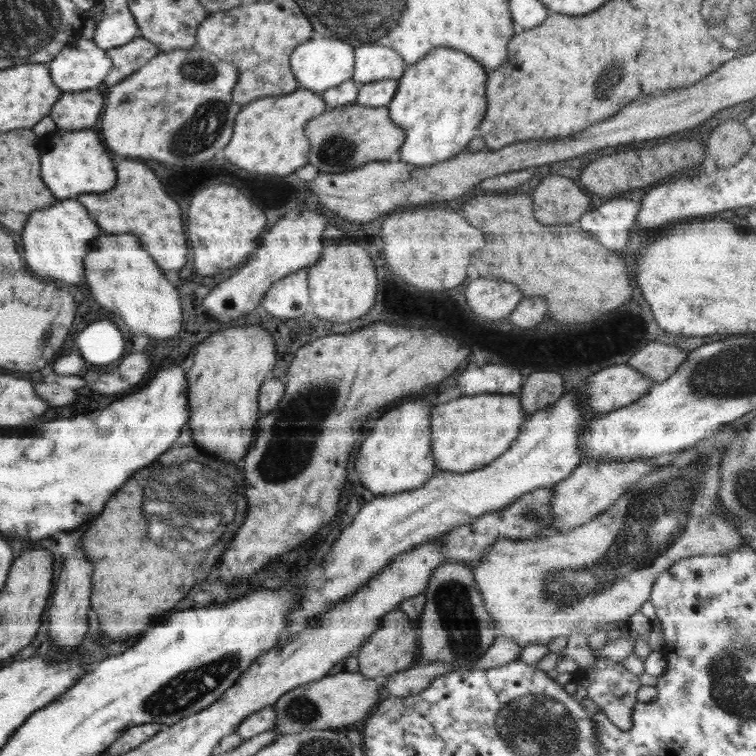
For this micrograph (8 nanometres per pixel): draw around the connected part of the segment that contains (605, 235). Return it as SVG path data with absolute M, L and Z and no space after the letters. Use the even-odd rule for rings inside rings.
M610 198L602 206L582 215L575 224L610 252L622 252L630 238L630 229L638 216L638 202Z

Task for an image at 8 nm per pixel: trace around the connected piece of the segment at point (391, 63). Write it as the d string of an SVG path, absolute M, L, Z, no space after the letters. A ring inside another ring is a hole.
M368 43L354 49L354 82L368 84L386 78L396 79L404 74L408 64L392 48L378 43Z

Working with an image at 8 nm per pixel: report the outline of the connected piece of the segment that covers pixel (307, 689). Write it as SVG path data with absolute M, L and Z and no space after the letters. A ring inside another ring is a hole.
M342 670L334 675L326 675L321 679L300 685L283 694L273 705L276 712L276 725L271 729L277 732L279 737L287 734L296 734L308 730L330 730L338 726L353 726L355 722L365 720L380 703L380 688L382 679L369 679L360 672Z

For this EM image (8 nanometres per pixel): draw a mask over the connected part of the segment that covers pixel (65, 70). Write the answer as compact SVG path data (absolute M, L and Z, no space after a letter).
M81 37L74 44L67 44L62 47L56 57L48 63L50 78L58 86L62 93L80 92L97 88L104 82L112 68L111 58L105 50L98 48L92 39Z

